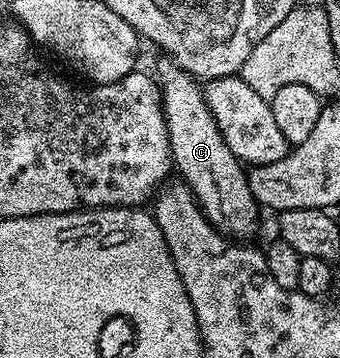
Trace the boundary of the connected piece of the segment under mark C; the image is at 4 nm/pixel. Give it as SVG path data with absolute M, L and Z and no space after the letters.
M162 61L156 70L156 78L162 89L162 112L168 125L168 137L170 138L170 157L176 171L179 171L181 182L187 183L190 192L194 194L194 200L200 205L204 217L211 223L221 235L233 237L238 241L249 240L249 235L258 231L258 211L260 204L252 197L250 188L250 176L247 168L238 162L238 159L228 149L220 129L216 125L216 117L206 104L206 92L203 84L186 71L181 71L172 61Z

